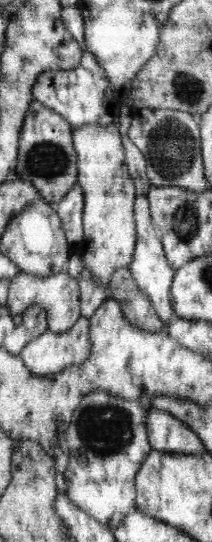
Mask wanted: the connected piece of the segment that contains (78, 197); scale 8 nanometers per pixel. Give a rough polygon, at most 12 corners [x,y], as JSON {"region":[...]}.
{"region":[[74,184],[55,207],[68,243],[83,238],[84,193]]}

